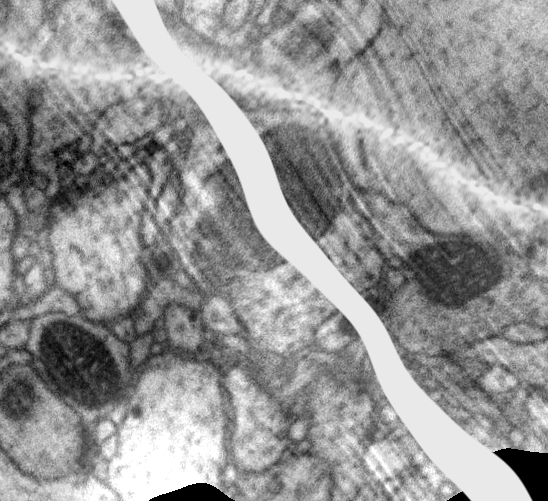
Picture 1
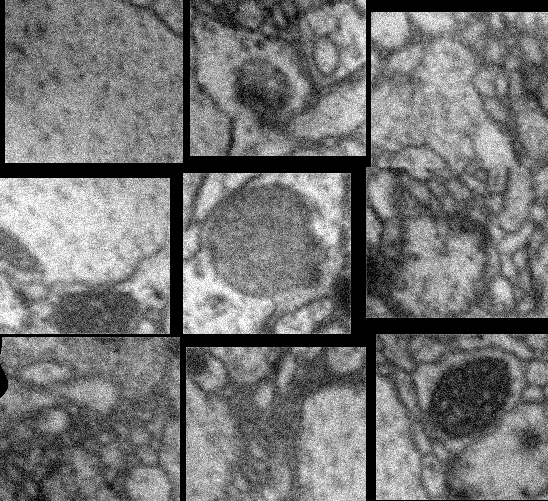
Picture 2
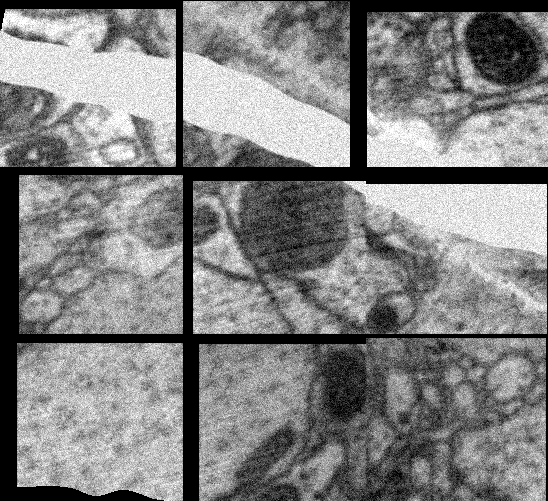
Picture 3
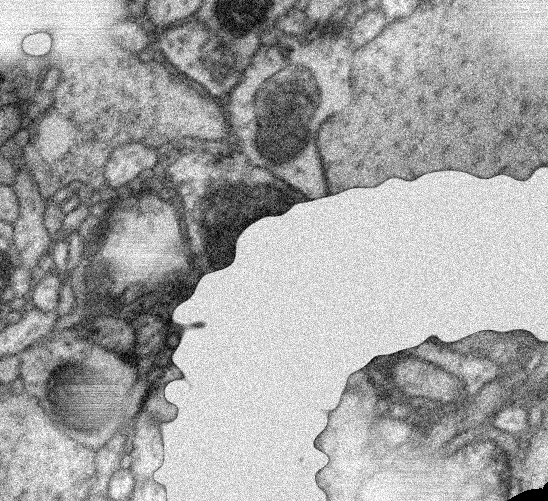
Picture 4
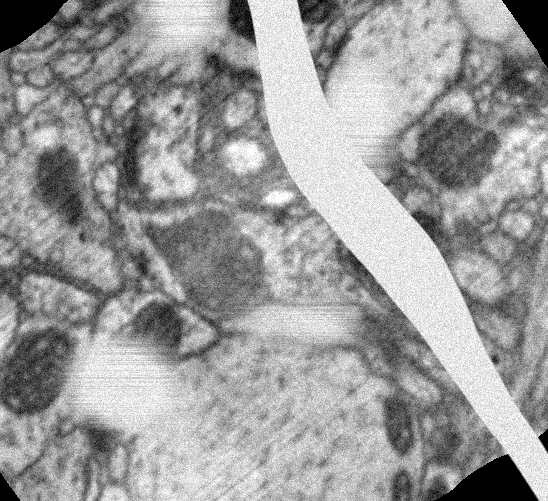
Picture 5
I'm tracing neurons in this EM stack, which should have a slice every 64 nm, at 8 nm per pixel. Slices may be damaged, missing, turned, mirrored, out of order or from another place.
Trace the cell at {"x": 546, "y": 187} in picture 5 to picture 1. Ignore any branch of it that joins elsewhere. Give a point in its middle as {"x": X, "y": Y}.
{"x": 385, "y": 459}

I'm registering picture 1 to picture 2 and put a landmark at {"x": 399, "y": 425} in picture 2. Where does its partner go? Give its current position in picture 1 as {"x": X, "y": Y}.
{"x": 136, "y": 398}

